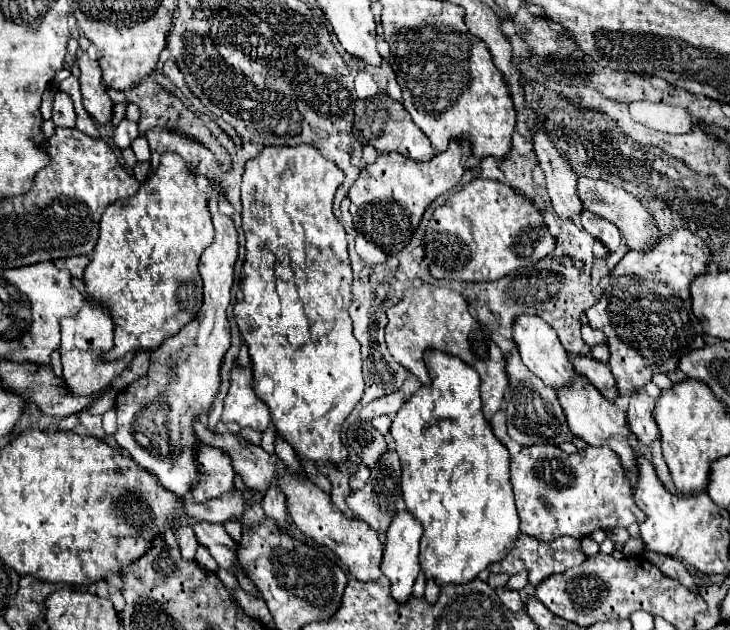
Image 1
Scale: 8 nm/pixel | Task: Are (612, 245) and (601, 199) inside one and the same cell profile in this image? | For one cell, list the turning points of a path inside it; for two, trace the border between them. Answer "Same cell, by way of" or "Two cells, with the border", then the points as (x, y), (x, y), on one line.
Two cells, with the border (583, 209), (590, 210), (591, 213), (598, 214), (598, 216), (602, 215), (602, 218), (606, 218), (607, 221), (615, 224), (623, 239)

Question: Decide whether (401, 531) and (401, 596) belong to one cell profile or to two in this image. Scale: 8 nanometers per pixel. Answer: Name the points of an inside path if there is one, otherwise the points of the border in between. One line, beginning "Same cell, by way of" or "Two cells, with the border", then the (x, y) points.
Same cell, by way of (406, 562)

